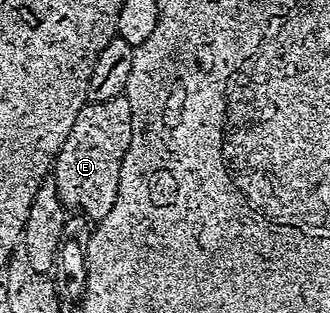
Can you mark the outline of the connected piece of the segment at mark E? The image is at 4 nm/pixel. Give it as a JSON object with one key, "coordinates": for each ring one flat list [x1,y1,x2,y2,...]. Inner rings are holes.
{"coordinates":[[122,95,114,99,84,104,82,111,78,111,78,119,74,119,74,127,70,127,70,135,66,135,66,143,62,143,58,151,55,165,50,170,50,180,56,184,56,190,65,210,77,209,89,217,89,222,95,223,107,215,110,207,114,207,114,199,118,199,118,179,122,171,122,159,126,155,126,147,130,147,131,134,130,105]]}

